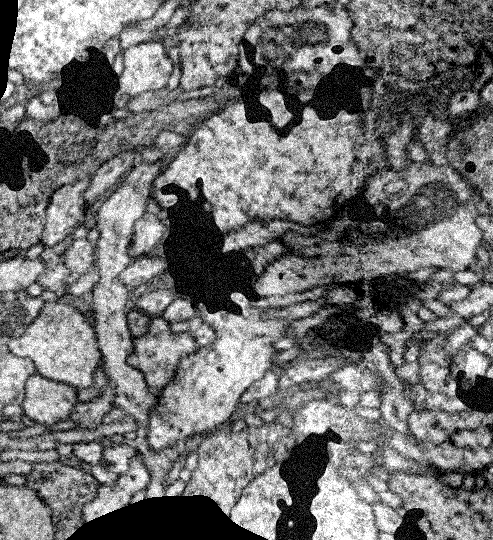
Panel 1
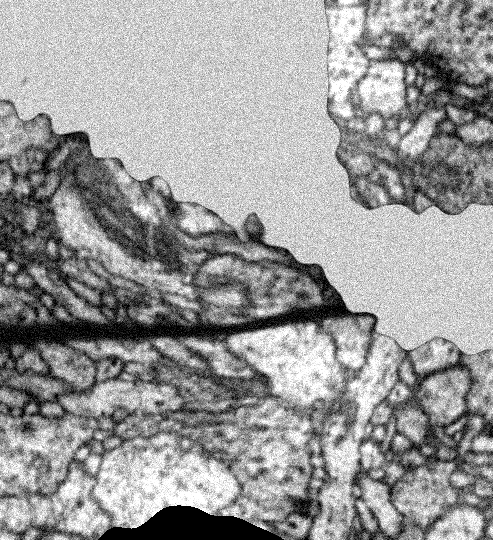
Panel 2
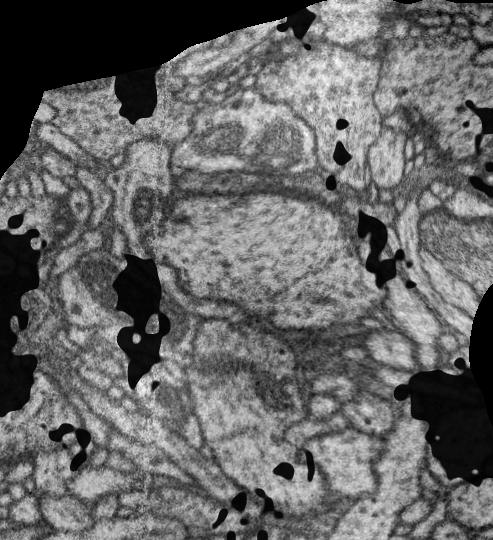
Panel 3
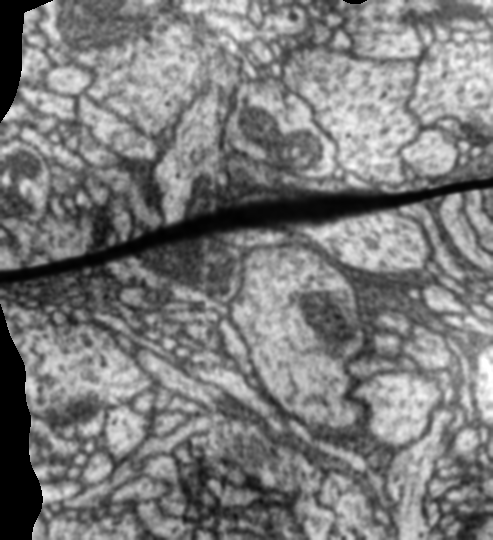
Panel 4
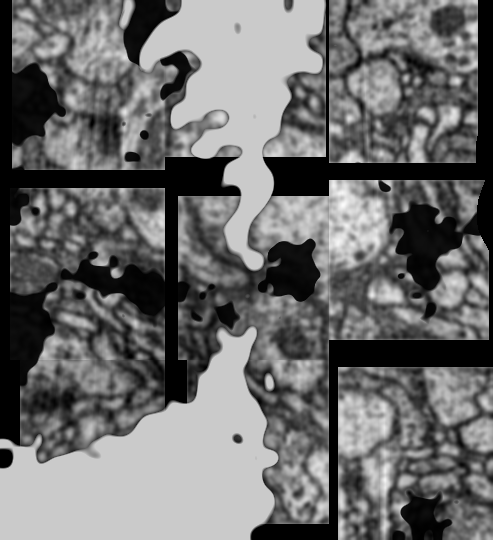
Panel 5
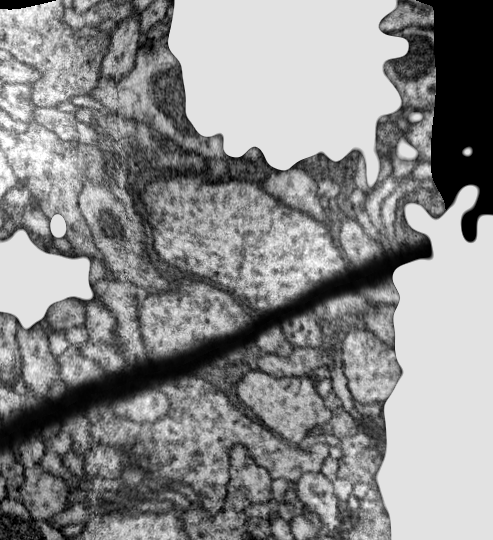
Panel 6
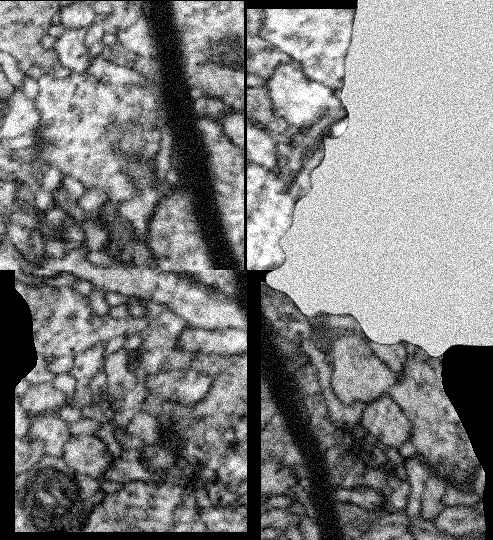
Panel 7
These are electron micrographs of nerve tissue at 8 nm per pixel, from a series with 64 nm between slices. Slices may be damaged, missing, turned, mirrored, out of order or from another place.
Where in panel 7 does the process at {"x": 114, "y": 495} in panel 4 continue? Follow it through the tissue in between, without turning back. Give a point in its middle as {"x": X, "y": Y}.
{"x": 19, "y": 455}

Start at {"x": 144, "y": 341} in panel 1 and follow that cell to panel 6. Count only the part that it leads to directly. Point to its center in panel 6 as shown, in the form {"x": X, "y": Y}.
{"x": 287, "y": 408}

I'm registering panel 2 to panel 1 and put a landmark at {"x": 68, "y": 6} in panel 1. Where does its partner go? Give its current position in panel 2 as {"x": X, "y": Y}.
{"x": 463, "y": 15}

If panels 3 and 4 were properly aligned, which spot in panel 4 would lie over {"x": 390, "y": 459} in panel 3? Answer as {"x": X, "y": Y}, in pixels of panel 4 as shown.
{"x": 443, "y": 398}

